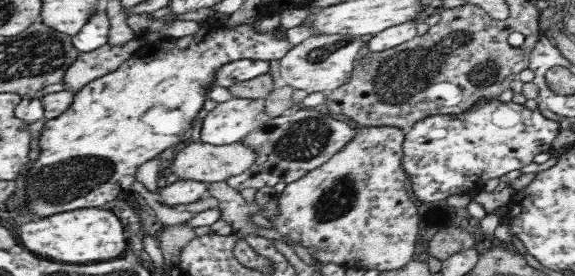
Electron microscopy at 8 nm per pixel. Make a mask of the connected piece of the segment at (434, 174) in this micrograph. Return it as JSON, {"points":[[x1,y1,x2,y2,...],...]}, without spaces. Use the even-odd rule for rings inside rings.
{"points":[[499,96,481,98,473,102,465,111,454,114,430,115,420,119,404,135,402,170,411,183,413,195,421,203,446,201,455,195,479,192,487,181,499,179,511,171,517,171,533,163,537,153,551,152,553,140,559,133,555,122,544,118,540,112,533,112,523,104,499,100]]}

